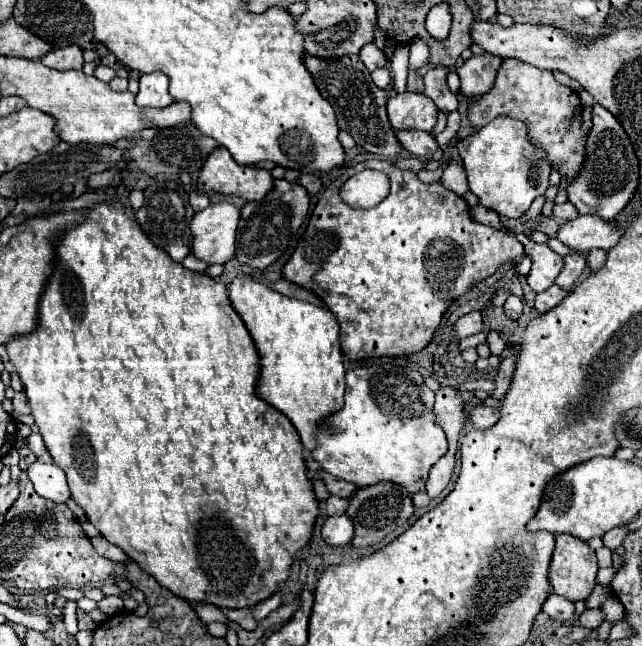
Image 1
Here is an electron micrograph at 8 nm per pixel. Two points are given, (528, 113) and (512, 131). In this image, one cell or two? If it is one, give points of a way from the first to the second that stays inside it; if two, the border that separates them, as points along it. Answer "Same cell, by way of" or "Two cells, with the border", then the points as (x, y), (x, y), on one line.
Two cells, with the border (474, 131), (481, 130), (486, 124), (500, 116), (522, 121), (527, 126), (527, 135), (530, 142), (537, 149), (544, 150), (548, 164), (553, 169)

